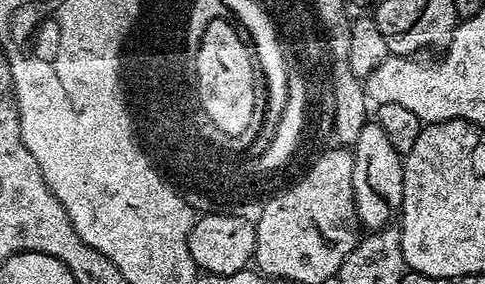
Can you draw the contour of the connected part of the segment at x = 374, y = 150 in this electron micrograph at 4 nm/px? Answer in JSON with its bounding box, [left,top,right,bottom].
[352,121,403,230]

